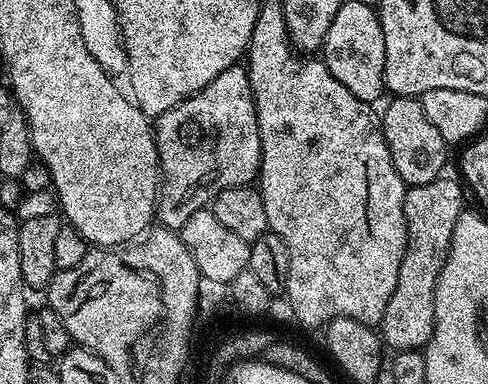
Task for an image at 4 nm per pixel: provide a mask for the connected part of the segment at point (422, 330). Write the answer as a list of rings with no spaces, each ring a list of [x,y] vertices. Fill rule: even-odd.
[[[448,175],[439,176],[431,183],[406,188],[403,215],[407,227],[407,247],[403,263],[399,263],[395,292],[387,302],[387,311],[383,311],[379,326],[379,336],[388,348],[390,345],[390,350],[424,350],[429,344],[435,327],[435,287],[449,254],[455,219],[459,219],[463,212],[461,191],[463,193],[462,182],[457,179],[452,181]]]

